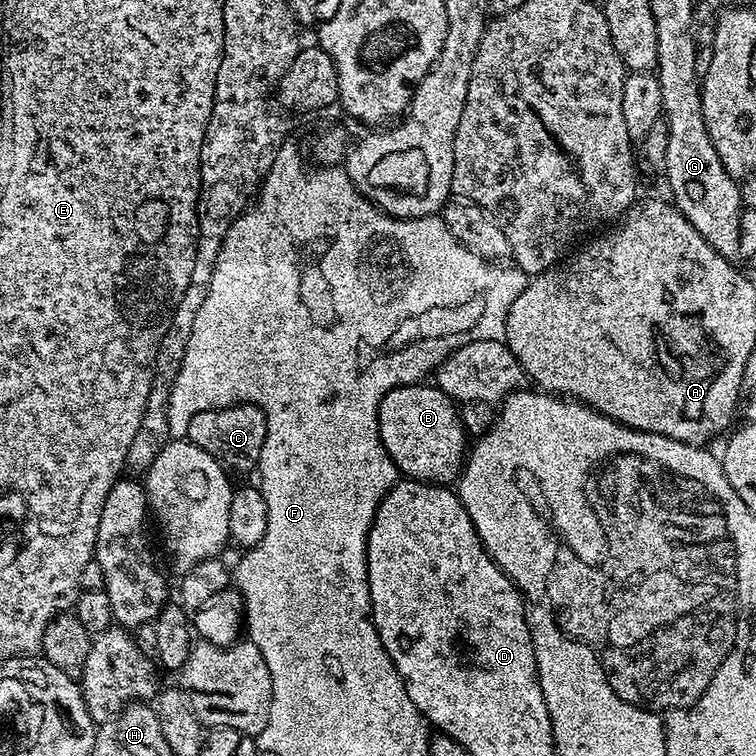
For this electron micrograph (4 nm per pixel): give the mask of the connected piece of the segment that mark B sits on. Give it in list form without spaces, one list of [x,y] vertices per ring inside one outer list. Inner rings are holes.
[[[421,382],[390,390],[380,403],[378,430],[380,441],[386,446],[390,458],[396,463],[397,473],[403,474],[409,480],[423,480],[425,484],[448,486],[459,481],[466,459],[466,444],[464,448],[466,433],[460,421],[457,401],[451,400],[440,388],[428,382]]]

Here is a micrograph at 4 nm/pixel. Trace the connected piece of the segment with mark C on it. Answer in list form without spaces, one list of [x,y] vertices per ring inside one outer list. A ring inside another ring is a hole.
[[[232,404],[228,408],[206,410],[190,418],[186,439],[212,455],[229,473],[257,471],[266,438],[264,411],[253,404]]]

